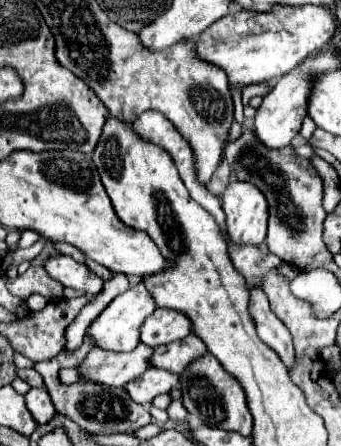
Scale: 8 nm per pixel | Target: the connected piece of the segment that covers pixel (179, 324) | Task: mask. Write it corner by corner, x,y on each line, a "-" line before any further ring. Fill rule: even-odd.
155,309
155,313
143,321
139,339
149,347
159,347
187,337
189,331
191,321
183,313
171,309

